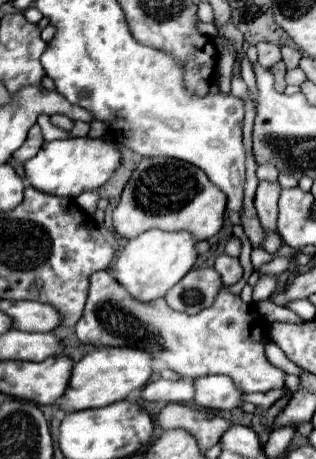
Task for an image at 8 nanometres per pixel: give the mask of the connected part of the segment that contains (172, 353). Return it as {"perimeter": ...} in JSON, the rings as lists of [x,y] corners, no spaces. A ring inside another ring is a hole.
{"perimeter":[[[100,270],[90,276],[90,294],[86,300],[86,308],[82,318],[76,324],[76,336],[82,344],[100,344],[110,348],[142,348],[148,352],[154,360],[160,360],[170,370],[180,374],[182,378],[200,378],[208,374],[226,374],[230,376],[236,386],[244,392],[268,392],[274,388],[284,388],[286,372],[282,372],[278,366],[274,366],[264,352],[264,330],[260,330],[260,324],[264,324],[264,318],[258,314],[254,306],[246,306],[240,296],[230,294],[226,288],[220,290],[220,296],[216,296],[212,308],[206,312],[200,312],[196,316],[188,316],[182,312],[174,312],[168,308],[164,298],[140,302],[130,296],[130,292],[114,278],[110,270]]]}

